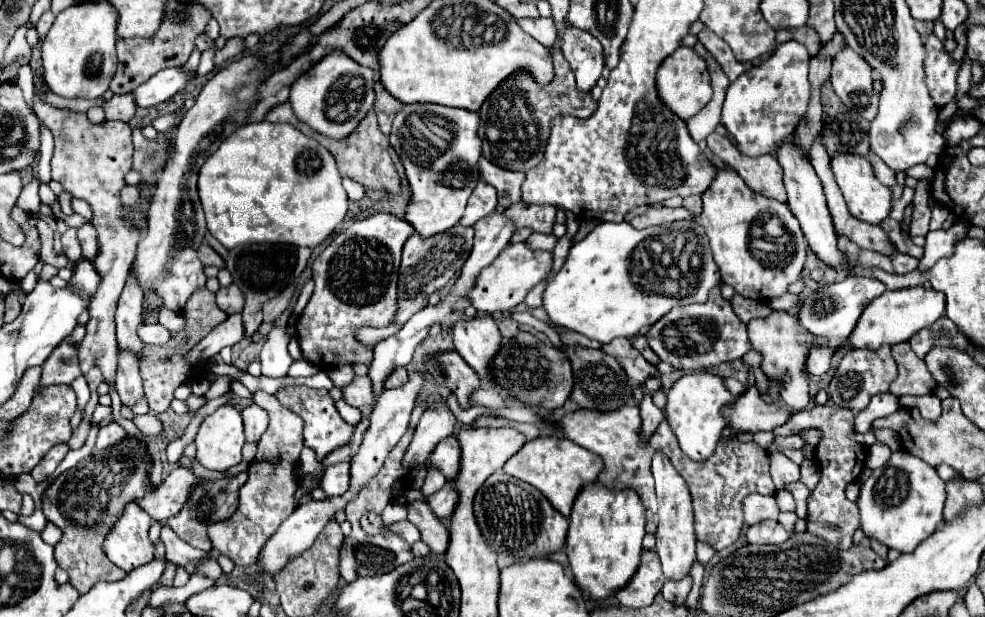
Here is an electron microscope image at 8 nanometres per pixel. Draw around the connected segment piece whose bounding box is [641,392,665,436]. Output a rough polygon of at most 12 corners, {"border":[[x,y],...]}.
{"border":[[649,392],[641,402],[643,436],[651,436],[665,418],[651,402]]}

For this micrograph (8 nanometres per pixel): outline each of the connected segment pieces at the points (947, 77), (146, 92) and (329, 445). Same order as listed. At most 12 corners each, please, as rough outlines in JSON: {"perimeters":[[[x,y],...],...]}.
{"perimeters":[[[935,34],[925,40],[927,88],[941,108],[955,98],[959,64]],[[167,68],[131,94],[139,108],[151,108],[183,90],[193,76]],[[279,390],[303,420],[303,442],[317,460],[347,446],[353,426],[327,390]]]}

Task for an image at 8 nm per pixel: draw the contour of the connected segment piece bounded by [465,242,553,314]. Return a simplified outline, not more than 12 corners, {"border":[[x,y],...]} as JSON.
{"border":[[509,244],[467,300],[479,314],[513,310],[543,282],[553,254]]}

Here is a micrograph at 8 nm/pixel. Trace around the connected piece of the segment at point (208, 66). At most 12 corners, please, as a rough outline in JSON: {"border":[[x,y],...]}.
{"border":[[215,50],[201,54],[199,76],[205,76],[215,68],[213,56]]}

